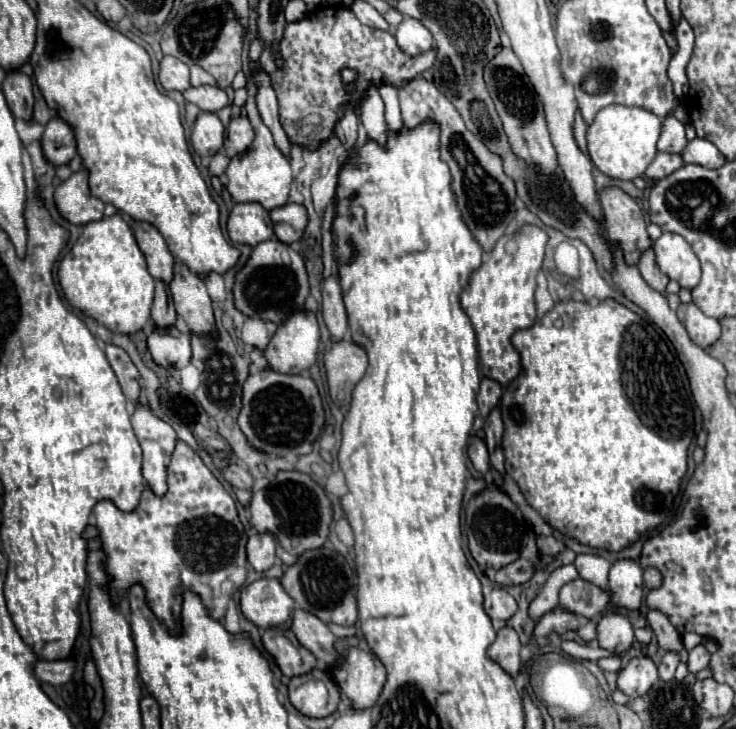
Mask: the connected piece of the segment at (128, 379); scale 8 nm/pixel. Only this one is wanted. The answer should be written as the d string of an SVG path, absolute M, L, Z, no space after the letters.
M106 344L104 352L106 352L106 358L108 358L126 398L132 404L138 404L140 402L140 374L136 370L134 362L120 346L114 346L114 344Z

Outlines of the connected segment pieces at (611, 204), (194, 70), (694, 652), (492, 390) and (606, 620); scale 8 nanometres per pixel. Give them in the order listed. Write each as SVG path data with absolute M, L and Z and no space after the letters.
M602 188L600 204L606 216L606 234L624 250L628 264L636 264L640 254L652 244L640 206L620 188Z
M190 66L190 74L192 74L192 86L204 86L204 84L210 84L210 86L216 86L216 80L214 76L210 76L208 72L204 72L204 68L200 66Z
M700 644L700 646L696 646L696 648L690 650L690 656L688 656L686 666L688 666L688 672L696 674L696 672L700 672L702 668L706 668L708 662L710 662L710 652Z
M484 376L480 382L480 392L476 396L480 414L486 418L490 414L490 410L500 402L500 398L502 398L502 386L496 380Z
M604 614L598 622L600 648L616 654L624 654L634 642L634 628L622 614Z

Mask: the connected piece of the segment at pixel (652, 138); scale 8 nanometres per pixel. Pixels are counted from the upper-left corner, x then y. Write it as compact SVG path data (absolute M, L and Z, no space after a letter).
M612 104L598 112L596 120L588 126L588 154L594 162L594 166L604 172L610 178L620 180L634 180L638 176L644 176L646 168L656 156L656 142L662 132L662 120L644 110L644 108L632 108L632 106L620 106Z

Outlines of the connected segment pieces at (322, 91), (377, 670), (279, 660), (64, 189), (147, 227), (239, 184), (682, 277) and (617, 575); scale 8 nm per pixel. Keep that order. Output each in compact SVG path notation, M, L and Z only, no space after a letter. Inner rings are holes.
M324 6L318 8L314 12L308 12L302 20L286 24L284 28L284 36L280 42L276 44L264 44L262 54L260 54L260 66L262 70L270 76L272 80L272 88L278 94L278 106L280 106L280 124L288 136L288 140L292 144L298 144L302 148L308 150L316 150L324 140L334 136L334 128L336 122L340 120L340 116L344 114L346 102L354 104L356 112L360 112L360 100L364 98L364 94L368 92L368 88L372 86L380 86L380 84L392 84L394 88L400 88L400 84L404 84L404 80L414 80L416 76L420 76L424 70L428 70L434 64L436 58L436 50L424 52L420 56L408 56L404 54L392 32L384 32L378 28L370 28L364 26L356 20L356 16L348 10L348 8L336 8L336 6ZM276 54L282 58L282 68L276 66ZM350 68L356 72L356 80L354 80L354 90L346 92L344 84L342 84L342 70Z
M348 648L344 664L332 668L332 678L338 688L350 698L352 708L366 710L372 708L384 688L386 668L382 662L366 648Z
M268 628L262 634L262 644L272 654L272 658L278 664L278 668L286 676L300 676L300 674L312 670L312 668L302 670L304 660L300 656L300 644L296 642L296 638L294 638L294 634L290 630Z
M88 170L74 172L56 188L56 206L60 214L72 224L88 224L104 216L104 202L94 198L88 188Z
M136 222L132 228L134 228L136 242L146 256L148 272L156 280L162 280L164 284L170 284L172 272L174 272L174 256L170 254L162 234L148 222Z
M250 70L248 72L248 100L246 100L246 112L248 112L248 118L254 126L254 132L256 132L256 138L252 142L252 148L248 148L244 154L240 156L234 156L228 164L228 170L226 170L226 178L228 178L228 192L230 196L234 198L234 202L260 202L266 210L272 210L272 208L278 208L278 206L284 206L288 202L288 194L290 194L290 184L292 184L292 170L290 170L290 162L288 158L276 148L274 144L274 138L270 134L270 130L264 126L264 122L260 120L260 112L256 108L256 70Z
M664 232L654 242L654 252L660 270L682 288L692 290L700 282L700 260L682 236Z
M618 560L610 570L610 594L616 606L638 610L644 598L642 568L634 560Z

